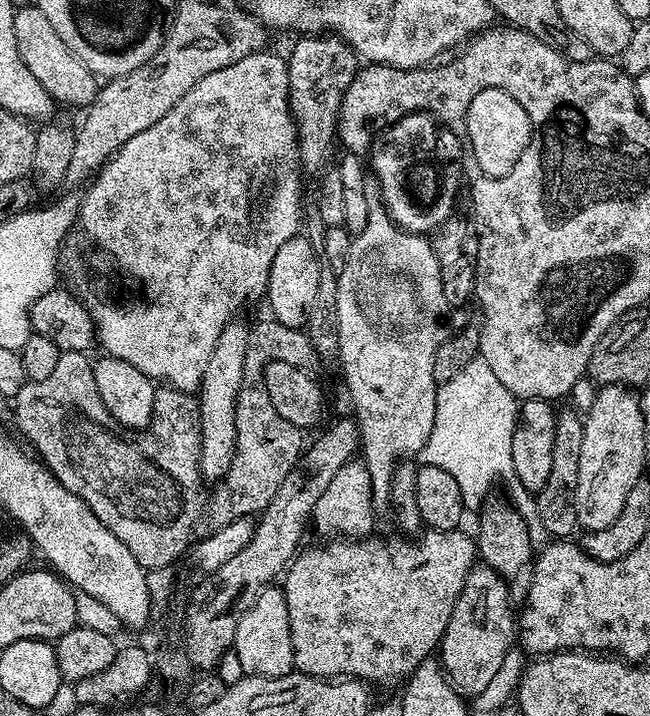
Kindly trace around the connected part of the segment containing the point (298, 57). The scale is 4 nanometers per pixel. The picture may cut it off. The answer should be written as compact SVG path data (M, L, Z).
M304 34L292 48L292 53L287 53L288 66L288 106L292 119L296 122L296 133L300 143L300 167L305 173L325 171L324 163L332 154L332 143L337 143L336 123L338 110L342 106L342 98L346 90L350 90L350 82L354 82L358 71L358 57L356 51L340 39L331 34Z

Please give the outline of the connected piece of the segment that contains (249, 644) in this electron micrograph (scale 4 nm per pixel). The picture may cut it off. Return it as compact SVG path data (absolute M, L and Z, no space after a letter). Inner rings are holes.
M269 586L254 598L254 602L242 614L238 630L234 634L232 648L242 662L245 676L278 678L294 671L294 650L290 642L290 614L286 610L283 587Z

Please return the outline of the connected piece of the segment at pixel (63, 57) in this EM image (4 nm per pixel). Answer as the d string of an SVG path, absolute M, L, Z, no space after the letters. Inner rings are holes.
M35 6L17 7L14 18L14 38L18 38L18 54L22 54L22 62L26 62L26 70L34 74L34 78L42 84L42 90L50 94L57 105L73 104L79 110L87 109L96 97L98 91L98 78L82 61L75 56L58 38L54 25L46 19L46 14Z

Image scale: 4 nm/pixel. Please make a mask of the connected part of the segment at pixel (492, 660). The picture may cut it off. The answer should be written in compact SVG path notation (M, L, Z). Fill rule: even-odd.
M474 566L470 570L470 574L466 578L466 582L462 586L462 594L458 594L458 598L454 602L454 610L452 611L452 617L450 618L450 622L446 626L446 630L442 634L442 638L438 641L438 659L441 665L444 667L444 672L448 675L448 681L455 686L456 691L460 693L461 696L465 698L471 698L471 696L480 696L484 691L487 690L488 687L491 686L492 683L496 680L496 675L499 674L500 671L504 668L504 659L508 656L508 651L511 650L512 644L514 648L514 641L518 636L518 620L514 615L514 605L512 603L512 599L510 598L510 594L508 593L508 587L506 586L506 582L502 582L502 578L499 574L496 573L493 568L487 566Z

